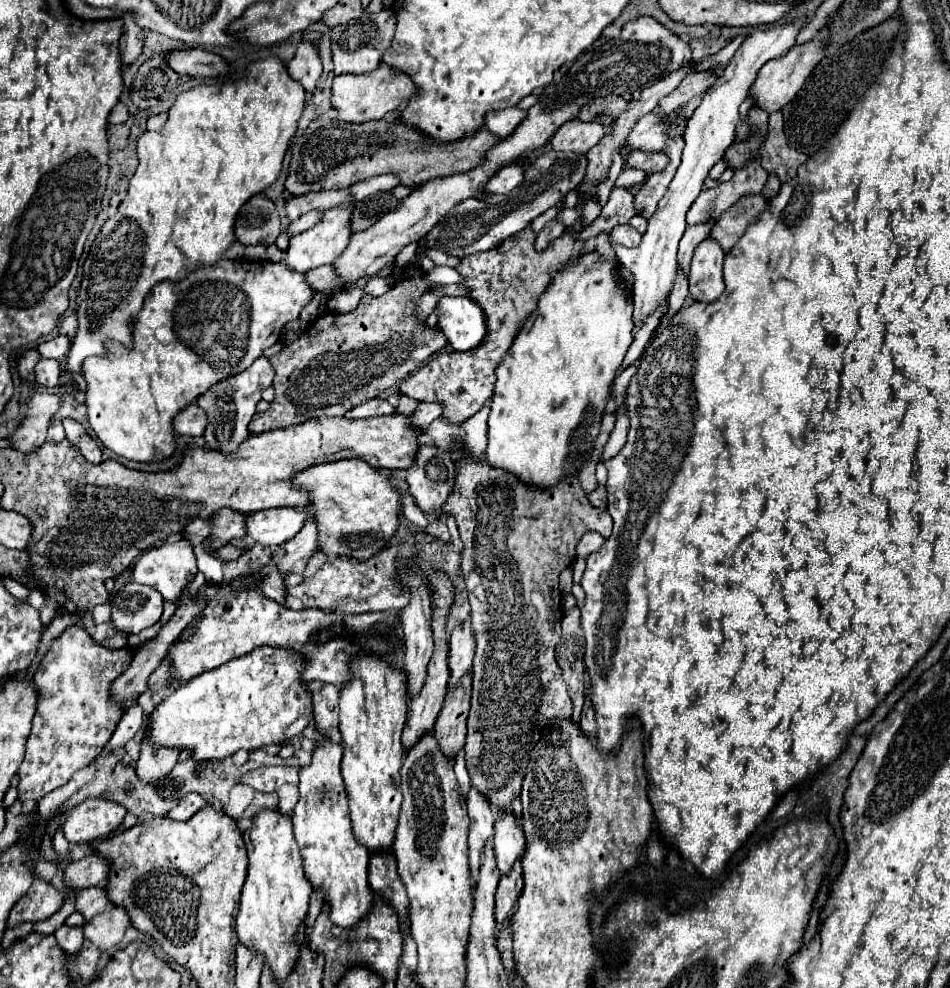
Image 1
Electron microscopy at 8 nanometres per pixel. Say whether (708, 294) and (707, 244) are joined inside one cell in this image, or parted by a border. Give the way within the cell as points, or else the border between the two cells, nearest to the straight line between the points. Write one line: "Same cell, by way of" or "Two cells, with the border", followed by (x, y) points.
Same cell, by way of (707, 265)

